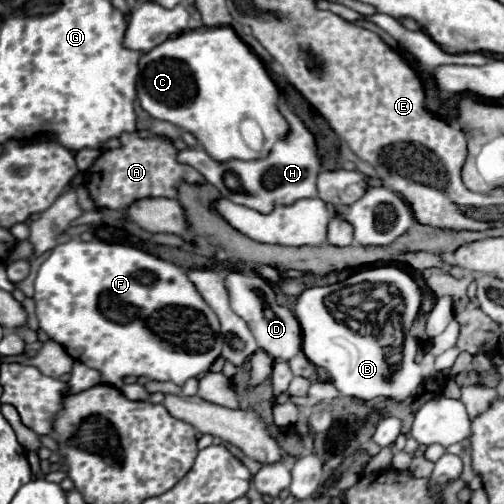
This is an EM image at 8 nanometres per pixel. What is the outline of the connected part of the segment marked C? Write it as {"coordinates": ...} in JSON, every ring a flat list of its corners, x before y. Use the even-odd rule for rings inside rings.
{"coordinates":[[231,26,195,28,169,38,141,56,139,70,137,98,143,110,157,120,167,120,191,132,217,162,257,160,263,150,289,134,289,124,277,108,279,90,275,82,261,58],[247,118,259,124,259,132,253,132,253,142,259,142,259,150,253,150,245,138,243,120]]}

